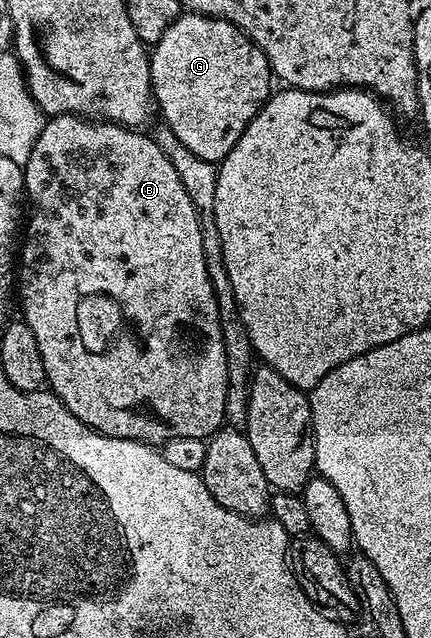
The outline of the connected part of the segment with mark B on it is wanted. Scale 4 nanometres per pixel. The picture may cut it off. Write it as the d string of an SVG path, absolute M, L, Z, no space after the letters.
M54 115L45 124L35 141L35 149L31 149L31 157L23 165L25 175L25 194L27 196L27 226L23 231L23 246L19 251L19 295L21 291L21 311L23 322L29 326L31 333L35 333L35 341L39 345L39 357L43 357L43 369L47 380L48 390L61 398L61 403L83 421L93 431L98 431L111 437L120 439L134 439L140 443L160 445L175 437L199 437L208 440L216 434L225 423L225 398L229 388L227 377L227 357L223 349L223 333L221 332L221 318L215 301L215 293L211 285L211 277L207 273L207 261L203 257L203 233L199 229L199 217L195 213L195 205L191 205L191 197L187 197L187 189L183 189L183 181L179 181L179 173L175 173L175 165L167 161L163 149L144 130L123 127L119 123L108 121L94 121L80 115Z

